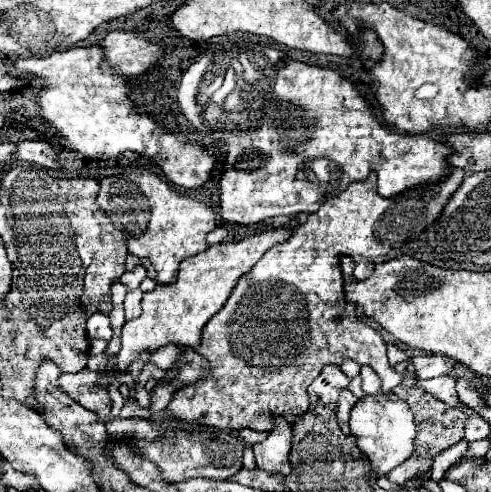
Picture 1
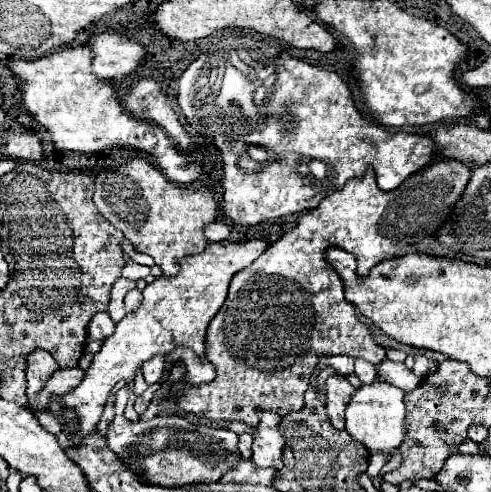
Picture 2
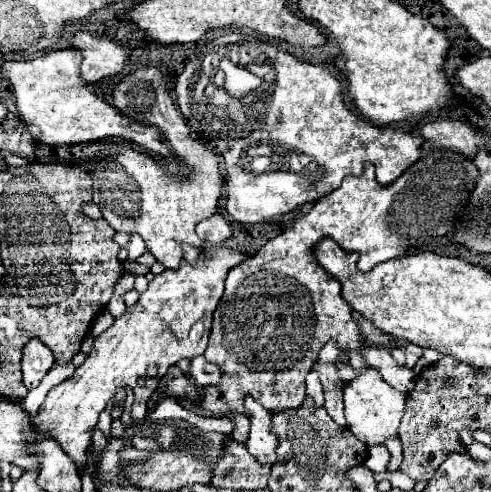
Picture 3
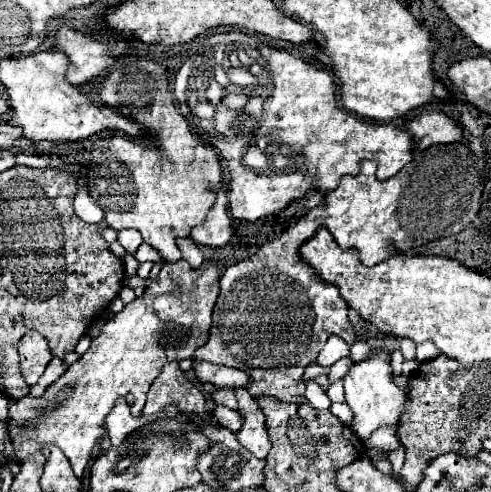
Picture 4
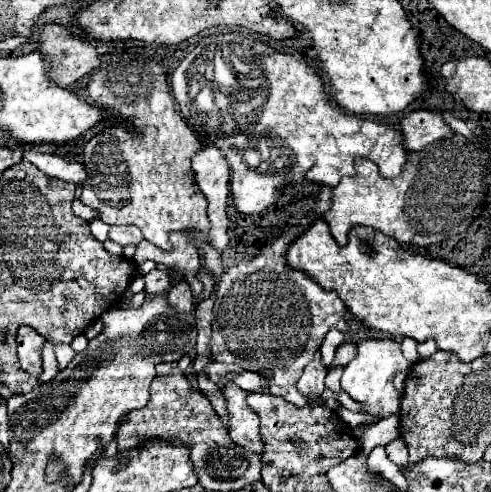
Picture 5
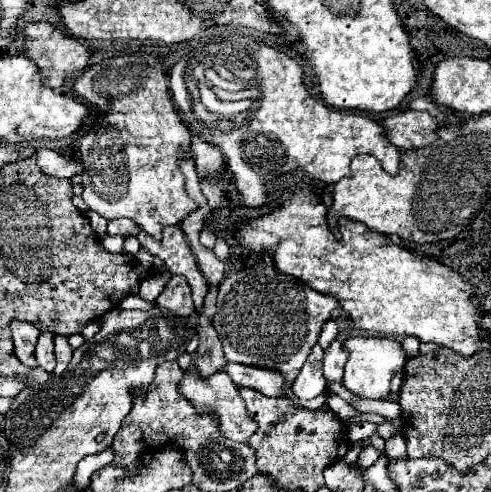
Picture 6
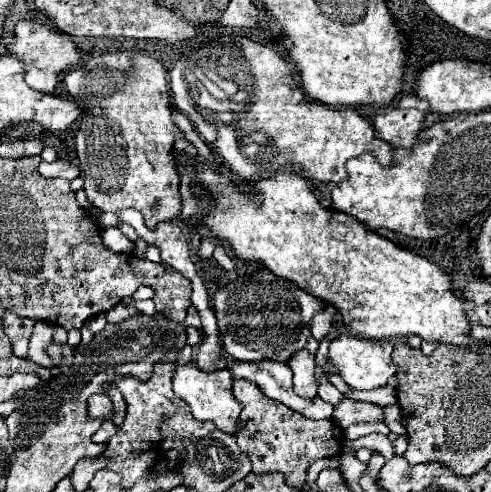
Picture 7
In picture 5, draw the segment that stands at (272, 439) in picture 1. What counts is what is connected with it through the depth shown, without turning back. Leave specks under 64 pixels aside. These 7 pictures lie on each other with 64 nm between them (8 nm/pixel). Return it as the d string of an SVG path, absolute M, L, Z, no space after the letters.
M236 384L222 386L220 392L224 394L228 410L230 410L230 430L228 432L230 432L232 440L250 452L262 454L264 442L260 436L260 418L248 406L246 392Z

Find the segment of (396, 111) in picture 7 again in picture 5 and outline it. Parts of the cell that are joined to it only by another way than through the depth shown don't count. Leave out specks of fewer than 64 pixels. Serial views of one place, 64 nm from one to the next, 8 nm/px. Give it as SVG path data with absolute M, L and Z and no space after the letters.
M416 110L410 112L406 118L402 118L402 136L404 136L404 146L408 150L422 150L424 146L450 138L454 132L450 126L444 122L442 114L432 112L432 110Z

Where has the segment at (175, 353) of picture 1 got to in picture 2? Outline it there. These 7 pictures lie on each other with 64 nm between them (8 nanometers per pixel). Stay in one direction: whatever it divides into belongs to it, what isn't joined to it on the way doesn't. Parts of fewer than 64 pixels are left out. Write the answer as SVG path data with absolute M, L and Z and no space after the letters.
M154 356L152 360L148 360L143 364L142 373L146 383L150 386L160 380L163 372L161 367L165 367L166 358L164 356Z

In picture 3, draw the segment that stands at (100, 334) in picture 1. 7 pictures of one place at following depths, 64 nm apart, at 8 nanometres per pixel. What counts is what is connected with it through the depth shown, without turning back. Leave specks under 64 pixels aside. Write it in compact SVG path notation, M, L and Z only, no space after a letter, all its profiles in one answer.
M100 312L98 316L96 316L96 320L94 320L94 324L92 324L92 328L90 328L90 336L92 338L96 338L96 336L100 336L104 330L108 330L110 326L114 324L114 316L110 314L110 312Z

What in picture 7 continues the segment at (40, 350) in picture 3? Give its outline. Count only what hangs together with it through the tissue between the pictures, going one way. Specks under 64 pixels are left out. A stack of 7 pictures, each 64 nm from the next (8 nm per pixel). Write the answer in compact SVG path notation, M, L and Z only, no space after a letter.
M6 312L4 332L8 334L14 346L14 354L18 358L28 358L28 340L32 338L32 328L34 328L34 320L20 318L14 312Z

